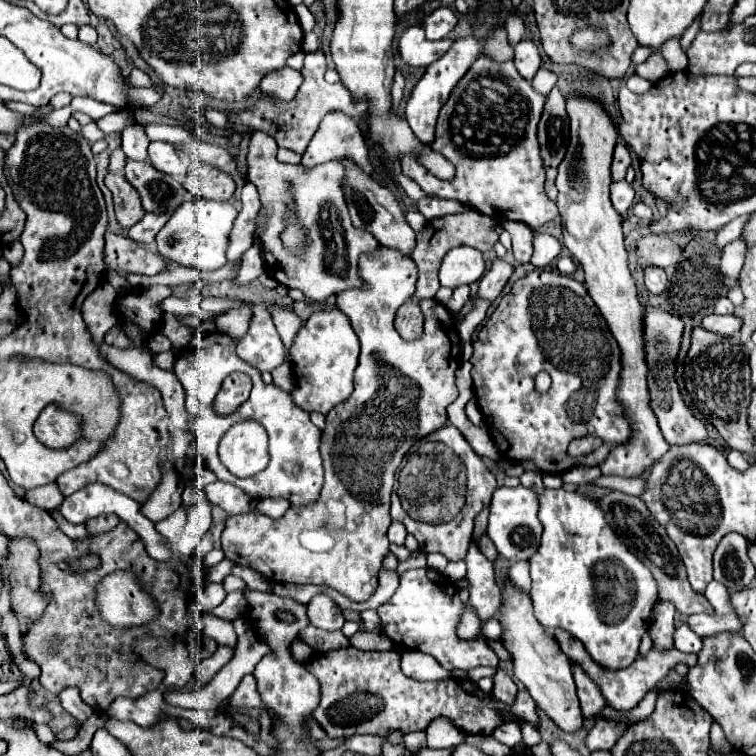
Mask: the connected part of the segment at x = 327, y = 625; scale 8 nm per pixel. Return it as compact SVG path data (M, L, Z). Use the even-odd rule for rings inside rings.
M317 593L307 603L307 617L311 625L325 629L325 631L339 631L345 623L343 609L325 593Z

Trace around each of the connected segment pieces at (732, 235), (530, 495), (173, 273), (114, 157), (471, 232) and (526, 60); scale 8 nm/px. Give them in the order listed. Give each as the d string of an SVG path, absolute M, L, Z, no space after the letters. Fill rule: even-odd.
M745 215L745 217L737 217L733 223L725 225L725 227L715 235L715 247L717 247L719 253L725 249L725 245L729 245L731 241L735 241L735 239L741 235L741 227L743 227L745 219L749 219L749 217L747 217L747 215Z
M523 485L519 487L499 487L495 493L493 493L493 499L491 499L491 515L489 515L489 537L491 541L495 543L497 551L507 557L511 563L515 561L521 561L521 559L529 559L537 547L539 547L539 541L541 541L541 533L543 533L543 527L537 519L537 511L539 511L539 495L537 491L531 491Z
M170 263L167 269L155 276L145 276L127 273L125 279L131 281L132 287L151 285L165 285L174 287L180 284L194 283L199 279L200 273L197 269L187 268L176 263Z
M119 147L119 149L115 149L115 151L111 153L109 171L111 171L111 173L117 173L117 171L123 171L123 167L125 167L125 153L123 153L121 147Z
M465 211L465 213L445 215L445 217L437 217L437 219L427 221L425 229L421 233L417 233L417 245L411 251L411 259L417 263L417 269L419 269L417 291L413 293L413 297L407 303L411 313L419 313L419 301L435 297L437 289L441 287L437 273L439 273L439 265L441 265L441 259L445 257L445 253L453 247L459 247L459 245L471 245L471 247L479 249L481 253L491 253L495 241L499 239L499 235L493 231L495 225L497 225L495 221L491 221L487 215L481 215L477 211Z
M523 39L515 45L515 67L525 79L533 79L541 67L541 51L533 39Z

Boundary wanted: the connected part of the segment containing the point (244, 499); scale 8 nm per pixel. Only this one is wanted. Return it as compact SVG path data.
M215 481L215 483L207 485L204 491L213 505L223 507L229 515L253 511L259 503L257 497L251 497L245 491L241 491L239 487L231 485L231 483L223 483L223 481Z

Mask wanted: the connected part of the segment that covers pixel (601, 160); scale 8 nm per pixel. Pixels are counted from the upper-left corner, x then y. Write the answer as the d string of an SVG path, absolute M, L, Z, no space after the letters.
M577 93L567 95L567 115L571 119L571 141L557 175L557 207L561 213L563 243L569 249L571 257L585 271L585 287L589 289L593 301L597 303L601 315L605 317L613 337L623 351L623 375L617 397L625 407L629 407L627 415L633 423L633 439L627 445L615 447L605 459L605 463L601 463L601 471L603 475L639 477L641 473L649 471L649 467L657 459L661 459L661 455L665 455L669 443L665 443L665 437L657 427L657 419L653 419L653 411L649 411L649 391L645 383L645 351L639 333L641 303L637 299L635 281L631 279L627 267L621 215L613 211L609 199L611 157L617 141L617 129L601 101Z

